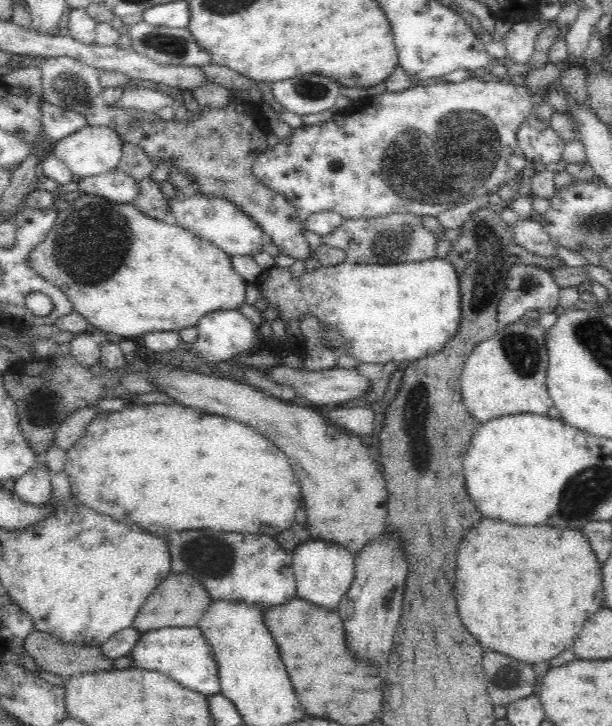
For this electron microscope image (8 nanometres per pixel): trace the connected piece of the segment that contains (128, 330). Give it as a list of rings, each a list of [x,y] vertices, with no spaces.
[[[83,192],[78,198],[72,201],[72,204],[70,204],[68,208],[57,214],[56,221],[46,238],[40,244],[37,244],[36,248],[32,249],[29,256],[29,263],[44,281],[62,290],[62,293],[66,295],[72,303],[73,310],[81,314],[90,324],[91,329],[97,332],[101,338],[141,339],[141,336],[147,332],[180,331],[189,326],[196,326],[196,322],[198,322],[204,314],[208,314],[208,312],[234,310],[244,302],[248,282],[238,276],[238,273],[234,271],[230,261],[231,257],[210,241],[192,234],[189,230],[179,225],[173,225],[166,221],[155,220],[154,218],[148,217],[144,215],[140,209],[134,207],[134,204],[111,202],[107,198]]]

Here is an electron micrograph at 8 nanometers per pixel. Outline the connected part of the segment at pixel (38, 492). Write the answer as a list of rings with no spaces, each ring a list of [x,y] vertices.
[[[40,463],[16,480],[13,491],[28,504],[46,505],[51,500],[50,474],[48,467]]]

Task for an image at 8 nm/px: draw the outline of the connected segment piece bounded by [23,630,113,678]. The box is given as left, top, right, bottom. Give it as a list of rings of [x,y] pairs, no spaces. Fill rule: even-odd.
[[[36,630],[28,634],[23,646],[36,665],[62,678],[113,669],[113,660],[105,658],[99,646],[60,643],[58,638]]]

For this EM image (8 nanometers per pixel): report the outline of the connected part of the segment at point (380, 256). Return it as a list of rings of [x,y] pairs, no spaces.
[[[388,214],[370,220],[343,220],[334,232],[320,236],[321,244],[343,250],[350,264],[398,264],[434,258],[436,238],[422,225],[421,217],[406,214]]]

